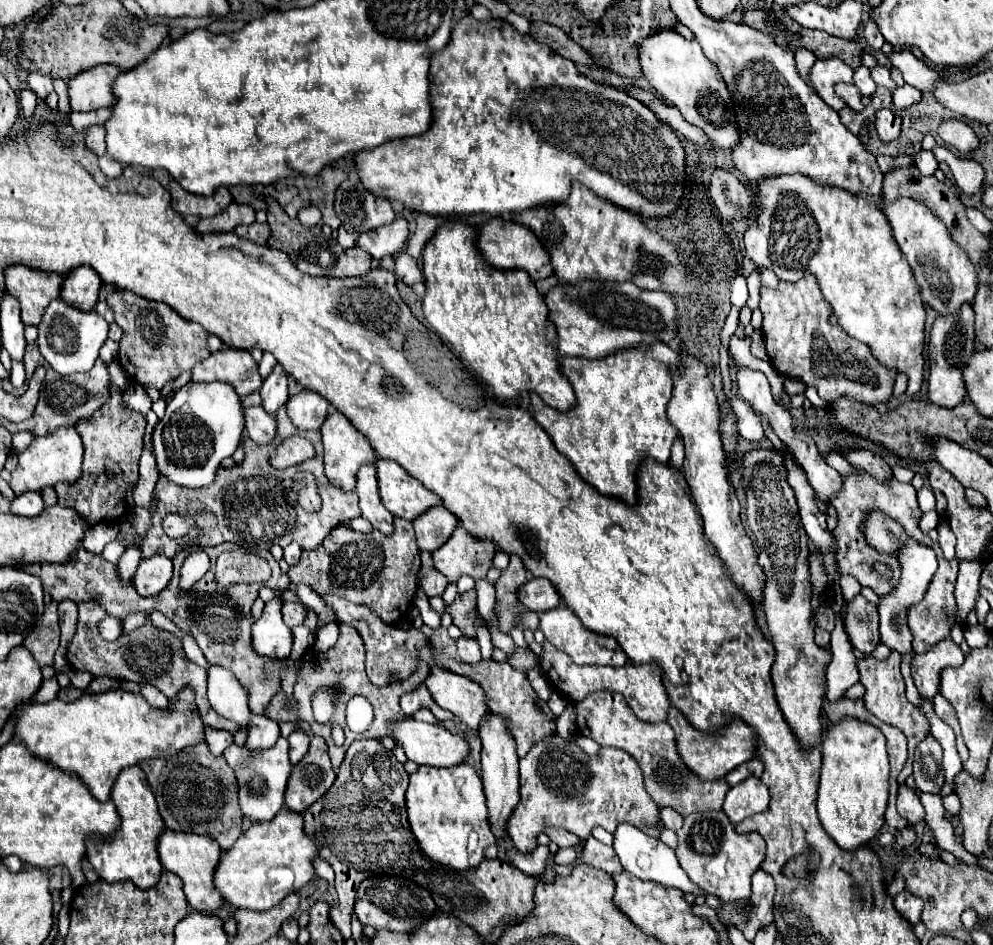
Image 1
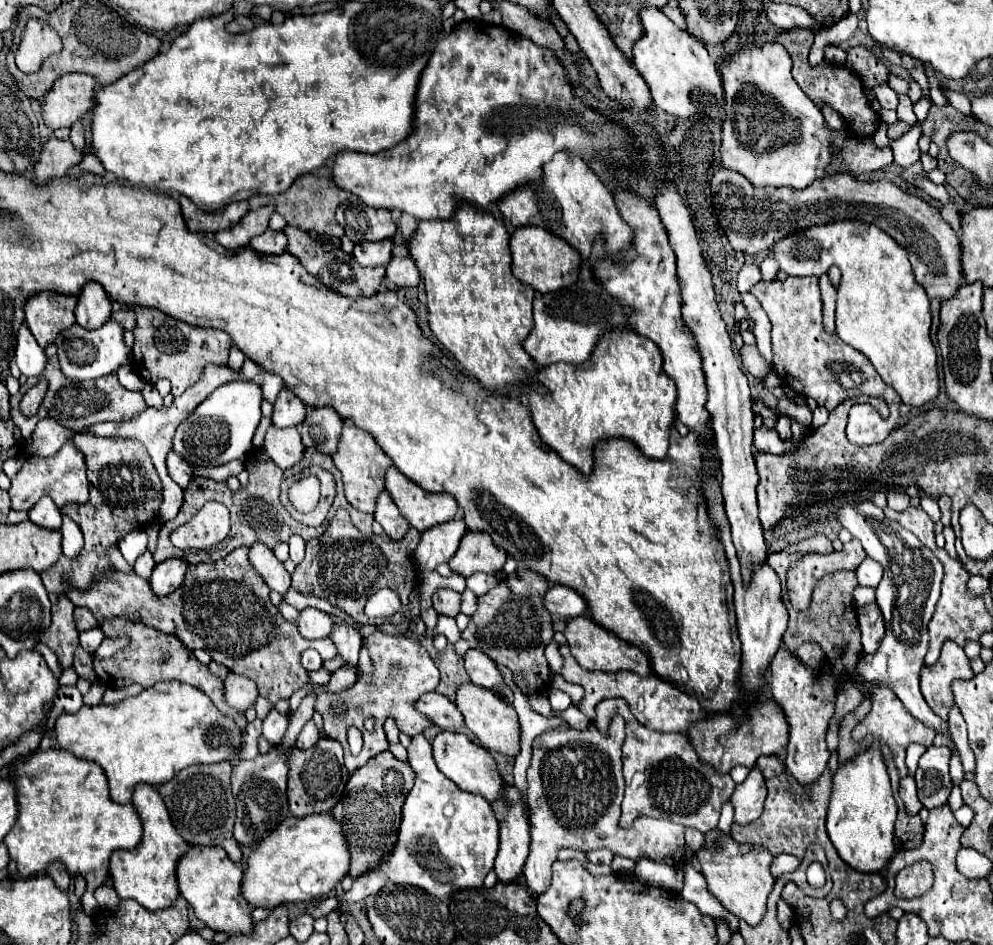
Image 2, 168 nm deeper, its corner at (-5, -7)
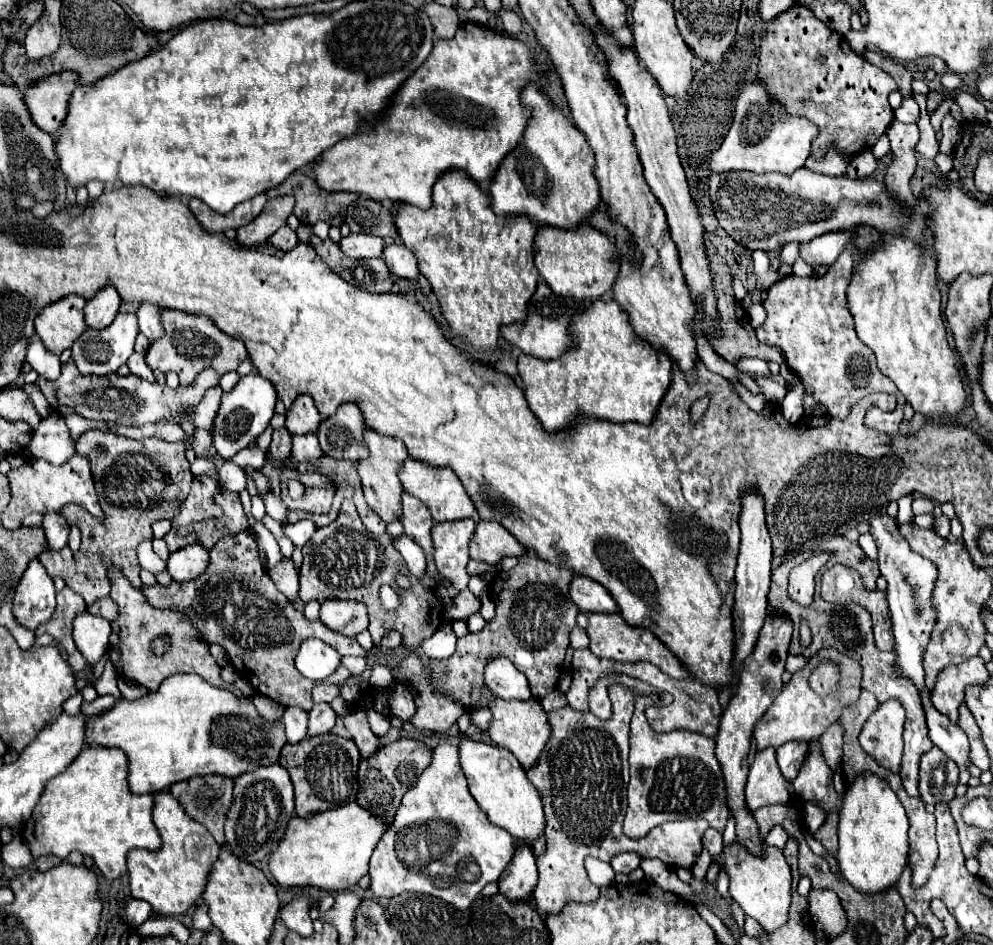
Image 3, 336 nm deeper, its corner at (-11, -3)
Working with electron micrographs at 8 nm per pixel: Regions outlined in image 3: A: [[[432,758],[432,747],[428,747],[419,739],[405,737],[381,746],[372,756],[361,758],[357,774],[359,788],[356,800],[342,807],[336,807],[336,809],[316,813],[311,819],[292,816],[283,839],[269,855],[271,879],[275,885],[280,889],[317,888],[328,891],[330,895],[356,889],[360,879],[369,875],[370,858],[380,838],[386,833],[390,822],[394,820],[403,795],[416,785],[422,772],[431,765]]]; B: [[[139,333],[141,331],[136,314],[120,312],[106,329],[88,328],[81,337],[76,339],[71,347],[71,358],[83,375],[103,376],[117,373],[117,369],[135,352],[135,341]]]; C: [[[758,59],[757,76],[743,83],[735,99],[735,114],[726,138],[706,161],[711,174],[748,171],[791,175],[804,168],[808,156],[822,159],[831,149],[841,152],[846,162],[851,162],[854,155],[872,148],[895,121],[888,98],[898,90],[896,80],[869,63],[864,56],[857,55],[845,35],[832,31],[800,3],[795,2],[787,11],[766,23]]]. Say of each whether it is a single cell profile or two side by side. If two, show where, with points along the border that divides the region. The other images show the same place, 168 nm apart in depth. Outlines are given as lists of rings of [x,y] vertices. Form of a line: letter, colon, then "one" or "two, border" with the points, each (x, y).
A: two, border (356, 800), (373, 814), (383, 817), (389, 823)
B: one
C: two, border (756, 76), (764, 90), (789, 114), (803, 116), (817, 128), (810, 143), (811, 155)

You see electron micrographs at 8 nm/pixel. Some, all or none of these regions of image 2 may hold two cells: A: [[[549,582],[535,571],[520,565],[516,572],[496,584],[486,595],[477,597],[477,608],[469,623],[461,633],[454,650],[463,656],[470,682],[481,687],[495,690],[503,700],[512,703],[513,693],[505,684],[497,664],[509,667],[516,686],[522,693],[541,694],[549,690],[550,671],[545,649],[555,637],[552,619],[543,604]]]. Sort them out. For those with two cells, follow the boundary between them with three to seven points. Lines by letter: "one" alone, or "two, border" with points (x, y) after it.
A: two, border (462, 655), (469, 648), (478, 648), (497, 663)

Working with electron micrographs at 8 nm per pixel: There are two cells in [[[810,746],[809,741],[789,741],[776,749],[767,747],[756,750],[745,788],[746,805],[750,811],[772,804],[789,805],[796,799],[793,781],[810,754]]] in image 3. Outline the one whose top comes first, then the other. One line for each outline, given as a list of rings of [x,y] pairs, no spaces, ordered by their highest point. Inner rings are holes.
[[[789,741],[776,748],[777,763],[786,781],[793,782],[796,779],[810,754],[810,746],[809,741]]]
[[[776,749],[756,750],[747,778],[745,799],[750,811],[772,804],[789,805],[796,799],[793,782],[786,781],[781,775]]]

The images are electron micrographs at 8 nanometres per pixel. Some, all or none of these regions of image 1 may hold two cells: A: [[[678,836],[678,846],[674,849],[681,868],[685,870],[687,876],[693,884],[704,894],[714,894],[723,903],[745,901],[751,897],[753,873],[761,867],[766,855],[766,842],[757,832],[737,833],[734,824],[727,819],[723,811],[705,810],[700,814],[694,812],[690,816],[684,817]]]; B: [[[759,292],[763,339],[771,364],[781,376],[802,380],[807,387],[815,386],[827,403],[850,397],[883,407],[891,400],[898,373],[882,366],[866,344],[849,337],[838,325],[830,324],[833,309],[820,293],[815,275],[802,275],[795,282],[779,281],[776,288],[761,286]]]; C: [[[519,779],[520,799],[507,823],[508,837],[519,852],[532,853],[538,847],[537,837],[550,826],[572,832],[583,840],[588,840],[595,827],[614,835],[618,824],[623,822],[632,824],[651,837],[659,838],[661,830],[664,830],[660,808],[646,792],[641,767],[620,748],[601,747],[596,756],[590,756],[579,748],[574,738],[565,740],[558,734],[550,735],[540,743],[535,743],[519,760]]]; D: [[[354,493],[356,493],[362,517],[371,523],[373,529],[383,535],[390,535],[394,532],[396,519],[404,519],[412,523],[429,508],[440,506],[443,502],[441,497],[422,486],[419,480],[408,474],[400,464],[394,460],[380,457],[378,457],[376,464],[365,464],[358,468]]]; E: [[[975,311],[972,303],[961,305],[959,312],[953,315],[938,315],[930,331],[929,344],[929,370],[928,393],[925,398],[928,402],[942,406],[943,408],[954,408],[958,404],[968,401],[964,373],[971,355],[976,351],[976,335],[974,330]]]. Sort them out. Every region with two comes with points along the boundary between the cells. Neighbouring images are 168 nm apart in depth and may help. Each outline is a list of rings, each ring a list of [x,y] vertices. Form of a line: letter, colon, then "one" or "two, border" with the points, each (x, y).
A: one
B: one
C: one
D: two, border (374, 465), (378, 496), (382, 504), (396, 518)
E: one

